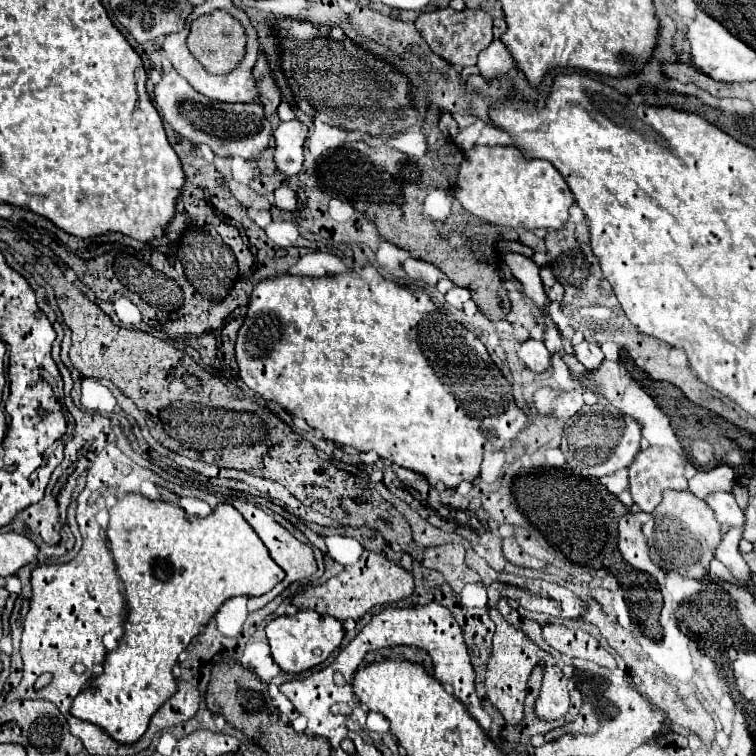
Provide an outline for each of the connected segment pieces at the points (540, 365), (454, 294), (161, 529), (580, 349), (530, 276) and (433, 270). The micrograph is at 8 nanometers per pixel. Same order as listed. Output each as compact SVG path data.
M526 341L520 345L518 349L518 357L520 361L534 373L544 373L550 367L550 351L544 347L542 341Z
M452 287L452 289L446 293L446 301L448 301L452 307L456 307L456 309L462 309L462 305L464 305L466 299L470 299L470 293L468 293L468 289L462 289L462 287Z
M130 493L130 495L124 495L118 499L118 503L110 509L110 523L108 523L108 541L110 541L110 551L114 555L114 563L116 563L116 569L118 569L118 575L120 579L124 581L124 593L126 593L126 603L128 603L128 619L124 623L124 637L120 639L120 645L118 649L114 649L112 653L106 655L106 661L104 661L104 671L94 679L92 683L92 691L82 691L74 703L72 703L72 709L70 713L76 717L76 719L82 719L82 721L88 721L88 723L94 723L98 725L106 735L110 735L114 741L122 743L122 745L132 745L136 743L144 731L148 729L148 723L150 723L150 717L176 693L176 679L172 675L172 669L174 665L178 663L178 655L190 645L190 641L200 633L200 627L204 627L214 615L216 611L220 609L220 605L232 597L238 597L238 595L244 595L244 597L260 597L264 593L268 593L274 585L278 585L282 579L284 579L284 571L272 561L270 553L266 551L264 543L258 539L258 535L254 535L254 529L246 523L246 519L228 503L220 503L206 519L200 519L200 517L194 517L194 515L188 515L182 507L176 507L172 503L162 503L162 501L150 501L146 499L144 495L136 495L136 493Z
M582 341L580 345L574 345L574 355L578 357L578 361L588 369L594 371L602 361L604 361L604 353L596 343L588 343Z
M506 253L504 261L510 267L512 275L522 283L526 297L530 297L540 309L544 309L548 305L548 297L546 297L544 287L542 287L538 265L520 253Z
M408 257L408 259L402 263L402 269L406 271L408 277L420 279L420 281L424 281L424 283L428 283L428 285L436 285L438 279L440 279L440 275L442 275L442 271L440 271L438 267L426 263L426 261L414 259L414 257Z

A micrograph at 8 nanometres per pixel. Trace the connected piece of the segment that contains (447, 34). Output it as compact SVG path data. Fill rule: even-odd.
M446 7L438 11L426 11L426 13L420 13L420 17L416 19L416 29L422 33L430 49L436 55L444 57L448 63L452 63L456 69L476 65L478 53L486 49L492 41L492 17L484 9L454 11Z

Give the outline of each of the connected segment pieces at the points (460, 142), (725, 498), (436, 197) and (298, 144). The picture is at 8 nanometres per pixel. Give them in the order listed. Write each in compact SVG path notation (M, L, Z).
M478 119L472 127L468 127L468 129L462 129L460 133L458 133L458 137L454 139L454 143L462 149L462 151L470 151L472 147L474 147L474 143L476 143L476 139L480 137L480 131L482 131L482 127L484 127L484 123Z
M718 491L718 493L708 495L704 501L714 511L718 523L726 523L730 527L736 527L736 525L744 523L744 513L738 507L738 503L736 503L736 499L734 499L732 493L720 493Z
M434 189L428 193L428 197L424 201L424 213L428 217L432 217L434 221L446 221L450 217L450 209L452 209L452 193L450 191Z
M300 121L280 123L274 131L274 165L282 175L296 175L304 163L304 139L308 129Z

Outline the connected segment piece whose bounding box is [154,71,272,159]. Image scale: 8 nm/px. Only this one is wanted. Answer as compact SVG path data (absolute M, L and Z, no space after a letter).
M164 71L162 79L154 87L154 101L162 111L164 119L172 125L176 133L190 139L194 145L206 143L220 157L240 155L252 159L256 153L264 151L270 141L270 123L264 117L262 105L258 103L220 103L206 99L186 83L176 71Z

